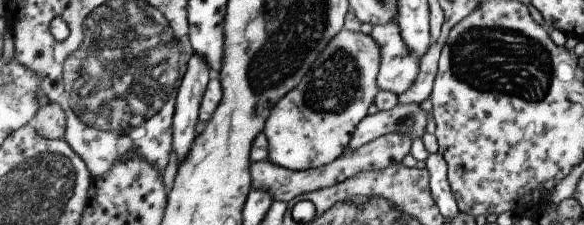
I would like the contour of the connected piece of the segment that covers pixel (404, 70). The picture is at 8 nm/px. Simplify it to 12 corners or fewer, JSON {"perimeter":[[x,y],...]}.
{"perimeter":[[396,21],[373,26],[381,49],[378,89],[404,93],[421,57],[409,53]]}

